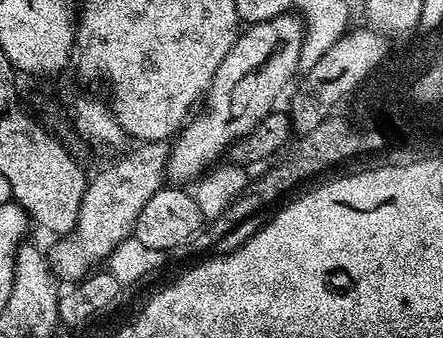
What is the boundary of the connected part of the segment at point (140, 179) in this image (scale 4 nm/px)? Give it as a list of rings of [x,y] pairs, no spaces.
[[[138,142],[135,147],[135,150],[130,150],[127,152],[126,158],[116,159],[111,166],[104,167],[103,170],[95,176],[95,178],[93,175],[93,177],[87,181],[86,191],[84,192],[84,200],[80,204],[80,216],[76,220],[74,231],[68,235],[59,237],[57,241],[55,241],[58,243],[56,243],[52,248],[49,247],[48,257],[50,259],[50,268],[53,270],[55,278],[61,280],[63,283],[70,282],[66,284],[77,284],[81,282],[83,278],[87,277],[87,275],[89,275],[91,271],[95,269],[95,267],[97,267],[94,266],[97,264],[97,262],[105,263],[107,259],[109,259],[109,256],[113,250],[116,249],[122,241],[133,235],[134,229],[136,228],[136,216],[140,216],[140,212],[144,208],[144,204],[148,204],[148,200],[152,200],[152,196],[156,196],[156,192],[163,189],[164,183],[167,181],[166,165],[168,164],[168,156],[170,155],[170,146],[167,145],[166,142]]]

